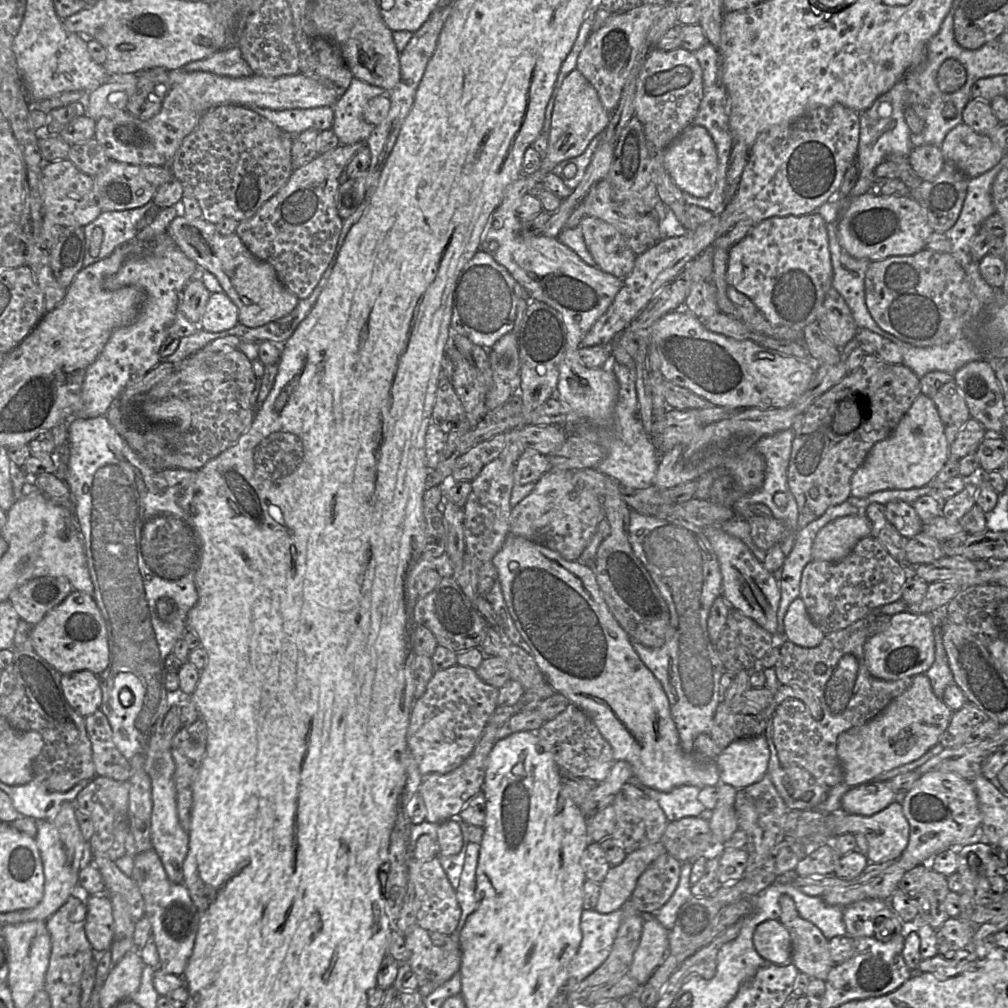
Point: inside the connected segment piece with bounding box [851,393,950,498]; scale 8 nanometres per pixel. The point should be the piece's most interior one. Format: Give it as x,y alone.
914,453

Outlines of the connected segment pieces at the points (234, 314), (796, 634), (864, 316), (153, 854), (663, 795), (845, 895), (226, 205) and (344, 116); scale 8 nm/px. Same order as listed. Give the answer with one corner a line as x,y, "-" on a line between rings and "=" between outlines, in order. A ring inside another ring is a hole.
224,292
211,293
200,327
208,332
222,332
239,324
239,310
=
800,597
789,605
784,617
783,632
787,640
804,648
818,646
826,635
812,621
=
837,221
828,223
827,228
833,270
832,287
844,298
857,327
879,334
877,328
883,329
870,315
865,301
865,275
872,261
853,258
840,246
=
154,848
134,856
131,877
145,902
145,916
151,923
152,940
160,958
159,967
169,974
183,976
194,948
199,925
199,914
189,890
183,883
176,884
168,879
162,861
=
632,777
627,783
631,783
654,799
663,810
669,822
677,821
685,817
698,817
705,810
698,800
701,789
692,785
682,785
668,792
662,792
644,785
636,777
=
931,771
915,782
901,801
903,814
910,826
909,843
900,857
870,881
842,892
831,891
822,895
823,900
832,906
847,907
863,899
889,900
892,893
899,888
904,874
921,864
928,864
937,854
962,848
965,845
985,842
982,830
982,814
979,800
971,781
953,773
=
221,104
201,114
193,131
183,139
169,167
183,186
183,196
192,196
198,201
205,220
216,224
225,217
232,217
240,223
251,218
290,178
294,170
291,156
294,136
250,107
=
353,77
348,89
333,105
331,129
341,145
367,140
374,126
364,119
364,108
370,99
380,95
389,96
389,92

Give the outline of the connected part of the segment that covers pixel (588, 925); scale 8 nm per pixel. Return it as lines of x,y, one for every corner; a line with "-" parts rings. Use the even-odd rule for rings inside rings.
583,910
580,920
582,940
571,960
566,981
559,994
572,992
608,958
623,919
622,910
601,914

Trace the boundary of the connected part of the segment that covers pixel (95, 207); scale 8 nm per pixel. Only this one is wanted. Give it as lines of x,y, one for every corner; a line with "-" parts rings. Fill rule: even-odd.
70,159
45,163
42,170
43,204
46,216
66,228
84,227
102,212
96,177
81,171

